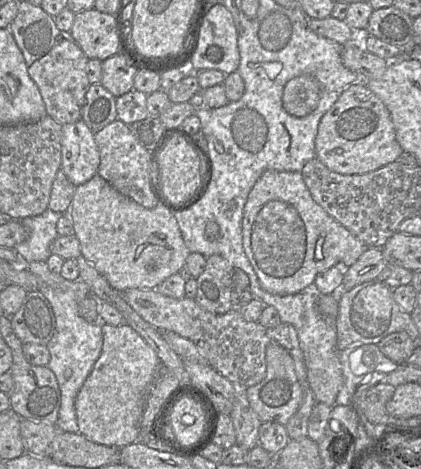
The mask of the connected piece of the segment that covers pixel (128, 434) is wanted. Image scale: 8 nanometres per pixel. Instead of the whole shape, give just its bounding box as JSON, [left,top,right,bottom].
[75,325,160,448]

